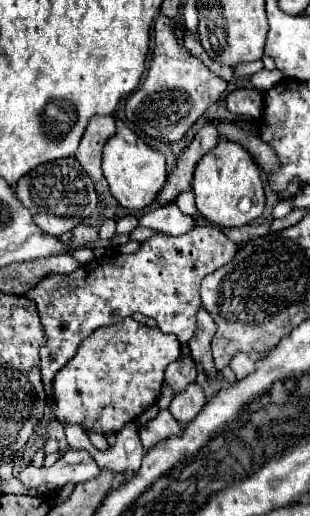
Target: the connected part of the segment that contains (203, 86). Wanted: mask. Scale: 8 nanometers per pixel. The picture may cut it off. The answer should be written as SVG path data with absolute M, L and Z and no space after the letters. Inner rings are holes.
M167 16L155 20L155 48L143 86L125 104L127 118L147 136L163 142L179 142L205 110L221 98L227 82L211 72L199 58L189 56L169 26Z

